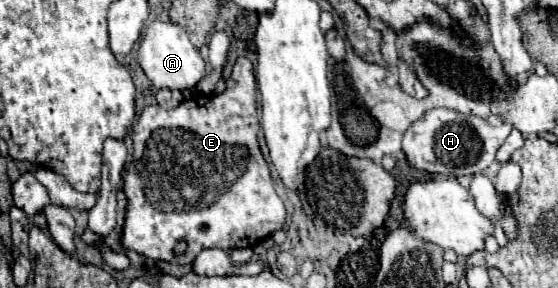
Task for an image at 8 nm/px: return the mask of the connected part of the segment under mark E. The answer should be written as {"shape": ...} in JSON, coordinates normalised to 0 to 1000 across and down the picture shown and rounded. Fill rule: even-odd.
{"shape":[[[441,198],[423,205],[401,323],[355,330],[326,351],[315,378],[290,378],[287,365],[262,372],[237,448],[237,538],[247,538],[247,580],[244,552],[237,566],[247,628],[240,642],[222,642],[219,656],[229,698],[219,795],[219,858],[276,906],[341,920],[362,865],[391,858],[409,872],[427,858],[455,858],[487,802],[502,795],[513,760],[513,726],[491,663],[484,587],[466,531],[459,490],[462,448],[455,226]],[[319,830],[337,837],[337,872],[330,885],[312,885],[308,872]]]}

